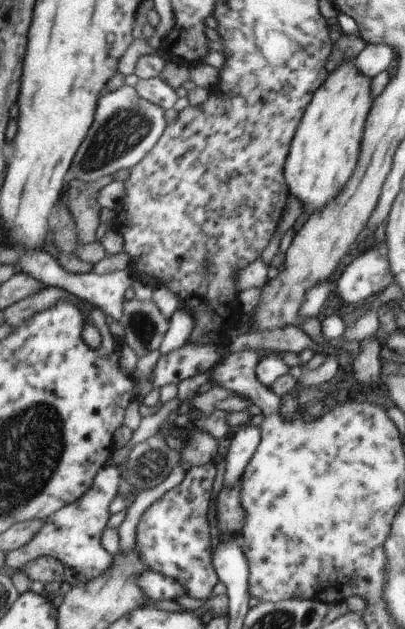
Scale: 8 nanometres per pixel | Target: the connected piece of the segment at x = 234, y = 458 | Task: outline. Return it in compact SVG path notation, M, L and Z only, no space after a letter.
M261 426L242 427L231 442L227 443L225 461L226 471L223 488L230 489L240 482L245 467L261 442Z

